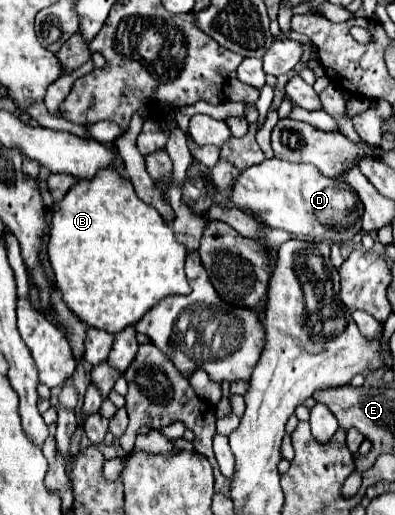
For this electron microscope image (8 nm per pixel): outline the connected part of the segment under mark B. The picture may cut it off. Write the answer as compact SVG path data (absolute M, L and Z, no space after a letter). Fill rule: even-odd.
M104 168L90 180L80 180L56 204L48 256L56 274L56 284L68 308L88 326L116 334L126 326L134 326L152 306L170 294L188 294L190 286L184 274L186 248L176 240L172 226L164 224L156 208L144 204L126 174Z

